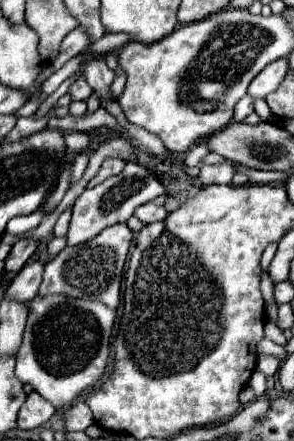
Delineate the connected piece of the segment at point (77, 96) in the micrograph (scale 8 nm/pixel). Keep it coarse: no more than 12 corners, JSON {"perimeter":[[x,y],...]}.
{"perimeter":[[79,76],[69,94],[73,100],[87,100],[91,96],[91,88],[85,78]]}

